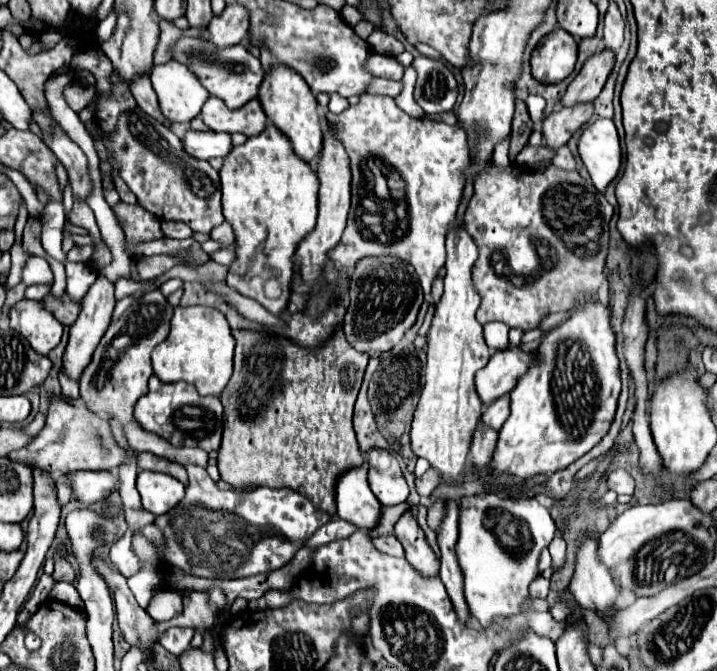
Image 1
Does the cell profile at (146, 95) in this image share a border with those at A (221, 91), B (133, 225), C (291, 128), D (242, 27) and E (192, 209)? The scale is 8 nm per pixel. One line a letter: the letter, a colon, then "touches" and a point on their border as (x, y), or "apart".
A: apart
B: apart
C: apart
D: apart
E: touches (151, 116)

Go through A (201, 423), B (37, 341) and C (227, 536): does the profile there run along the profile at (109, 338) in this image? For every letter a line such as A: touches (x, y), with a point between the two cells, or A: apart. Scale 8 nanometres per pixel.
A: touches (155, 433)
B: apart
C: touches (196, 464)

